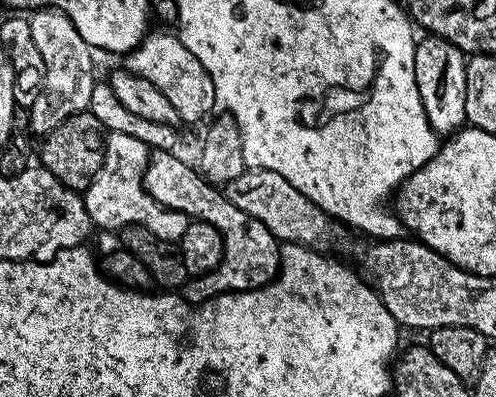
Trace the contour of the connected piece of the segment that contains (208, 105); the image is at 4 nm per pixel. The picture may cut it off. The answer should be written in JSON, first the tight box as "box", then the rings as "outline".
{"box":[125,28,217,123],"outline":[[[163,28],[157,30],[156,34],[155,31],[148,32],[137,46],[127,51],[125,69],[130,74],[149,80],[149,84],[153,84],[153,88],[157,88],[157,92],[161,92],[161,96],[165,96],[165,100],[169,100],[169,104],[177,108],[184,123],[202,123],[217,106],[213,80],[209,80],[209,72],[205,72],[201,60],[197,60],[197,56],[193,56],[193,52],[185,48],[178,33],[168,32]]]}

